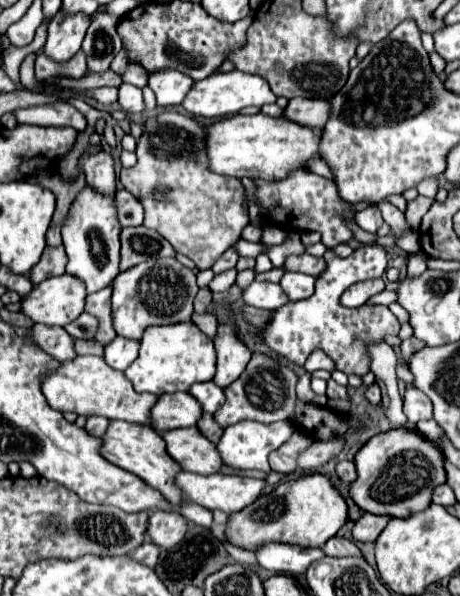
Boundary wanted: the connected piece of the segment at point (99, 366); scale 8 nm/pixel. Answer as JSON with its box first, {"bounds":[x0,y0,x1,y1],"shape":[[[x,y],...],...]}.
{"bounds":[42,355,158,425],"shape":[[[78,355],[60,363],[60,369],[46,373],[42,379],[42,393],[48,405],[56,411],[72,411],[76,415],[104,415],[108,419],[124,419],[130,423],[148,425],[150,409],[158,397],[152,393],[136,393],[122,371],[112,369],[102,357]]]}

